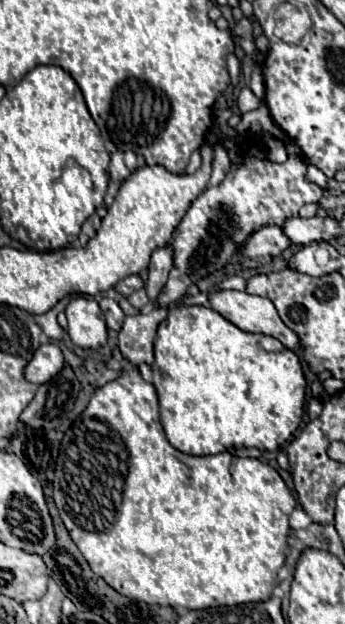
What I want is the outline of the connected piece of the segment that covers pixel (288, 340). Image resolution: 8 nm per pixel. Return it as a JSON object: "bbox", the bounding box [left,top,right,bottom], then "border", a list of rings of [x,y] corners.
{"bbox":[210,290,302,352],"border":[[[224,290],[210,294],[212,308],[244,332],[262,332],[278,338],[288,350],[302,352],[298,334],[294,334],[280,320],[274,304],[268,298],[252,296],[248,292]]]}

